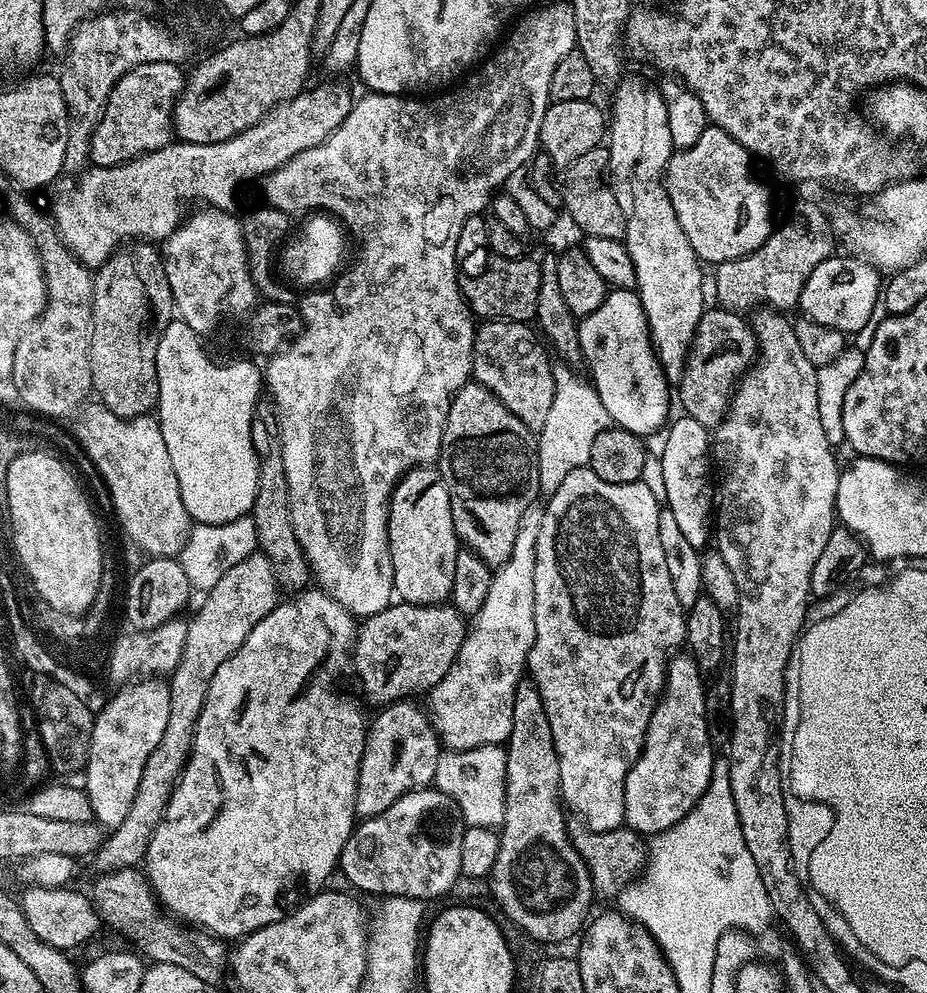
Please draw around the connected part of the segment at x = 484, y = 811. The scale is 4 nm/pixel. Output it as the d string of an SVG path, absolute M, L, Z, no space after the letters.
M498 744L467 748L461 752L441 751L438 758L440 761L440 783L438 784L444 784L445 794L451 798L462 820L464 815L463 823L467 827L495 829L503 825L507 757L507 751Z

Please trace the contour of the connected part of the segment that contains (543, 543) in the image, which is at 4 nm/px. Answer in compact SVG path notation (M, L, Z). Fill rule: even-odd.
M576 468L570 474L566 474L558 490L554 490L547 497L548 504L543 505L542 526L538 526L538 542L534 554L534 642L530 646L526 672L534 686L538 686L546 718L550 718L550 734L554 750L558 754L560 799L566 805L567 811L572 811L589 832L614 830L624 824L626 774L634 766L642 750L650 714L656 708L656 702L664 690L664 671L668 668L670 653L676 650L671 648L681 647L687 634L686 608L674 594L670 570L666 570L666 558L662 555L662 542L658 542L658 514L661 505L658 503L657 493L655 496L651 486L644 483L602 482L602 478L598 478L598 474L594 474L591 468Z

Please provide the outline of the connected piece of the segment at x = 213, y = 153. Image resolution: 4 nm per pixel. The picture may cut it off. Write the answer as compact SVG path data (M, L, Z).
M324 84L321 88L309 87L299 92L296 97L283 104L279 104L268 112L250 130L242 130L234 138L226 142L214 142L213 144L186 144L173 142L162 150L154 150L145 156L139 156L128 160L118 166L109 168L89 167L75 177L76 185L73 188L55 189L56 197L52 200L50 215L60 231L60 237L64 245L81 260L85 266L93 270L110 258L112 253L128 241L163 242L182 221L189 215L191 200L197 200L197 205L210 208L227 209L228 203L236 196L236 191L247 180L259 181L269 172L278 170L290 158L302 154L304 150L310 150L330 138L342 122L350 114L354 103L354 95L344 84Z

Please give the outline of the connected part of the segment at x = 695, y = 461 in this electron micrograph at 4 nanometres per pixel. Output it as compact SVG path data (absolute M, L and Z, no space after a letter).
M683 414L677 415L676 420L673 419L671 423L667 425L666 431L663 433L664 436L664 449L660 452L660 480L664 483L664 496L662 492L662 500L666 507L670 510L670 514L674 514L674 519L678 522L679 529L682 530L683 537L686 538L686 542L690 542L690 546L694 546L697 550L703 549L703 544L710 540L710 517L714 512L714 488L710 483L710 432L702 426L702 422L694 422L694 418L685 416Z

